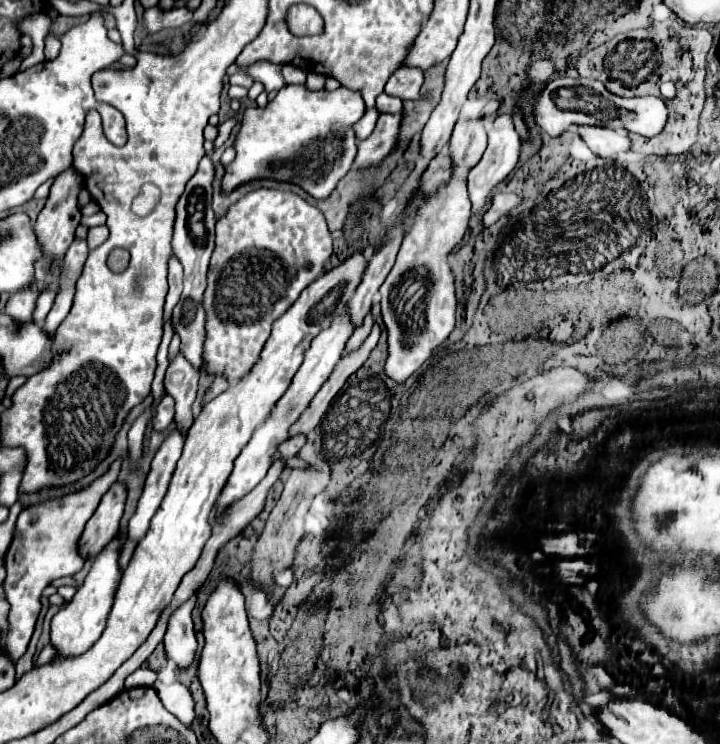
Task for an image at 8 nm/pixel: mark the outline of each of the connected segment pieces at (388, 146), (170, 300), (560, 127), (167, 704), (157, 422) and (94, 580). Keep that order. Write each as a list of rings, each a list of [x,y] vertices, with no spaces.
[[[380,114],[374,132],[360,142],[360,152],[354,164],[360,168],[380,164],[382,158],[394,150],[394,144],[400,134],[400,122],[402,122],[400,116]]]
[[[176,256],[170,258],[168,262],[168,284],[170,284],[170,292],[166,296],[166,306],[164,306],[164,320],[168,320],[172,316],[172,308],[176,306],[180,294],[182,294],[182,264]]]
[[[554,78],[544,84],[544,88],[534,98],[534,120],[538,128],[550,136],[560,136],[568,126],[590,124],[590,126],[612,126],[624,128],[642,136],[656,136],[664,130],[668,110],[662,98],[640,96],[640,98],[620,98],[604,90],[598,80],[590,78]]]
[[[156,680],[152,684],[152,688],[156,690],[164,708],[168,712],[172,712],[174,716],[178,716],[182,724],[188,726],[194,720],[194,702],[192,702],[192,696],[190,696],[188,688],[184,688],[180,682],[164,684],[162,680]]]
[[[166,394],[156,408],[152,426],[154,426],[154,430],[164,430],[172,424],[172,420],[174,420],[174,398],[170,394]]]
[[[122,530],[116,532],[116,536],[92,558],[92,568],[84,580],[84,584],[78,588],[76,596],[66,602],[58,614],[54,614],[52,618],[52,634],[50,634],[50,640],[52,644],[56,646],[58,654],[82,654],[84,650],[88,650],[98,638],[100,634],[104,632],[106,628],[106,620],[108,620],[108,614],[112,610],[112,602],[114,602],[114,594],[118,590],[118,584],[120,584],[120,578],[122,578],[122,572],[120,572],[120,564],[118,564],[118,558],[120,558],[120,550],[122,550],[122,544],[126,540],[126,534]]]

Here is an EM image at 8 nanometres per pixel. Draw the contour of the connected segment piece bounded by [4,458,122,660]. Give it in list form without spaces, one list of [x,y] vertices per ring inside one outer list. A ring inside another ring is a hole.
[[[122,458],[110,464],[108,472],[94,480],[90,486],[86,486],[80,492],[66,494],[62,498],[46,500],[42,504],[34,504],[30,508],[24,508],[18,514],[14,538],[12,544],[4,556],[8,576],[4,580],[4,592],[10,602],[10,614],[8,622],[12,622],[12,634],[8,634],[8,650],[12,650],[12,658],[20,658],[30,642],[30,636],[34,632],[36,618],[40,614],[40,596],[42,590],[54,580],[54,578],[71,577],[78,574],[84,566],[84,558],[78,552],[78,540],[82,536],[84,524],[94,514],[100,498],[116,482],[118,472],[122,466]]]

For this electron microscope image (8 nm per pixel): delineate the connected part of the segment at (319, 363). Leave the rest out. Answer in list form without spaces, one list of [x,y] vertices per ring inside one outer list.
[[[348,306],[332,320],[332,324],[322,330],[308,346],[308,350],[304,352],[304,362],[300,366],[300,370],[296,372],[290,388],[286,390],[286,394],[276,402],[276,408],[274,412],[270,414],[270,418],[260,426],[256,428],[256,432],[252,434],[250,442],[244,446],[244,450],[240,452],[240,456],[236,458],[234,462],[234,470],[224,486],[224,490],[220,492],[218,496],[218,502],[216,502],[216,508],[218,506],[226,506],[242,496],[246,496],[268,472],[270,464],[272,464],[272,454],[278,450],[278,444],[282,440],[288,438],[288,428],[292,426],[292,422],[296,422],[298,414],[302,414],[302,410],[306,410],[308,402],[314,398],[314,394],[320,390],[320,386],[328,380],[328,374],[334,370],[336,362],[342,358],[342,352],[344,352],[344,346],[348,342],[348,338],[352,336],[352,332],[356,330],[356,326],[352,324],[350,320],[350,312],[348,312]]]

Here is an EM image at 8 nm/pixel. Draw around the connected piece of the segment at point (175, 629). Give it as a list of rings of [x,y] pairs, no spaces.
[[[196,594],[190,596],[184,604],[180,604],[168,618],[168,628],[164,634],[164,646],[166,646],[166,656],[178,668],[186,668],[194,660],[196,638],[194,638],[192,618],[190,618],[194,604],[196,604]]]

